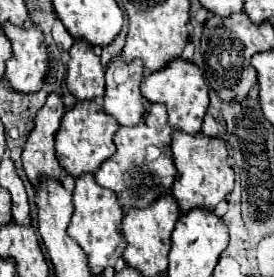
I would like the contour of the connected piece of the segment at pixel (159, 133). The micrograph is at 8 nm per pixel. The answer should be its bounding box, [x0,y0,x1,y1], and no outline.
[94,103,176,211]

